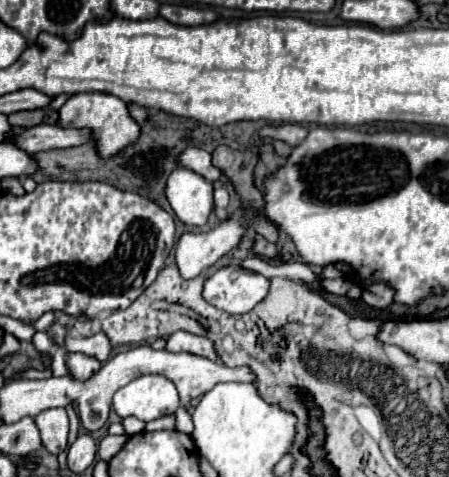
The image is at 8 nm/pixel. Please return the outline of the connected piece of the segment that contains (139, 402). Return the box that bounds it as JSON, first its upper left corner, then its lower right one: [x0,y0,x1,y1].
[112,375,180,421]

